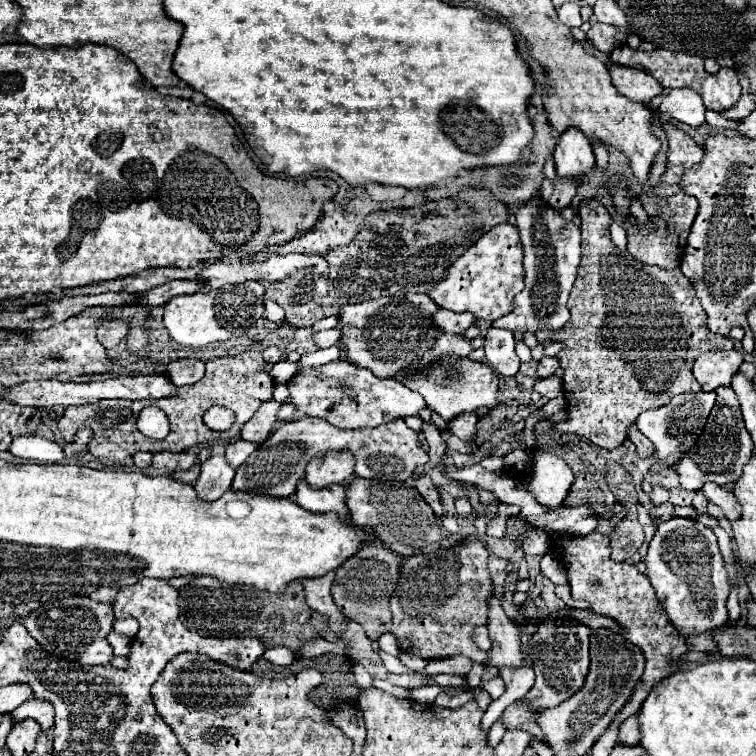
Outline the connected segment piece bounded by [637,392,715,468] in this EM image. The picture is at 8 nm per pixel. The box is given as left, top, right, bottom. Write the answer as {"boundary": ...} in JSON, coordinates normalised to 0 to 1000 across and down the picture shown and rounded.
{"boundary":[[[925,519],[925,521],[909,521],[909,524],[893,524],[882,537],[869,540],[866,545],[851,545],[843,556],[843,566],[866,587],[866,606],[880,611],[882,616],[893,616],[898,611],[898,603],[919,587],[925,579],[925,571],[930,571],[933,556],[946,534],[946,519]]]}

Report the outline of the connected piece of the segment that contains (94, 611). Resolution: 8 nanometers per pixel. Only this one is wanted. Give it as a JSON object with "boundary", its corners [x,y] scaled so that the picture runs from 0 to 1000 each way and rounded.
{"boundary":[[[91,788],[54,799],[49,807],[36,815],[22,817],[38,839],[75,870],[86,870],[104,878],[144,878],[149,870],[149,857],[142,849],[144,836],[149,833],[149,804],[139,796],[123,796],[118,788]]]}

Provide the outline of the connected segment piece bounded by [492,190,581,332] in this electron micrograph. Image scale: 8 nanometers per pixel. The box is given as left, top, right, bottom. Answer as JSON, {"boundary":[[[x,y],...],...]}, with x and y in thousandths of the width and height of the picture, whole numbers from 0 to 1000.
{"boundary":[[[713,251],[681,280],[681,286],[694,331],[694,381],[687,392],[681,392],[681,410],[652,425],[651,431],[676,439],[734,439],[737,434],[745,434],[745,429],[753,423],[750,394],[758,381],[763,352],[769,344],[769,304],[758,294],[747,291],[739,278],[718,270]]]}

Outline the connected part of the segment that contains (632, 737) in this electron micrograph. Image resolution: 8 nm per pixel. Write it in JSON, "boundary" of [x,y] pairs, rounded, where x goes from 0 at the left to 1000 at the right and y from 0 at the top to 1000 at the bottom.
{"boundary":[[[835,947],[821,958],[819,976],[821,976],[821,984],[829,984],[829,987],[843,987],[845,984],[848,974],[845,974],[845,952],[843,952],[843,947]]]}

